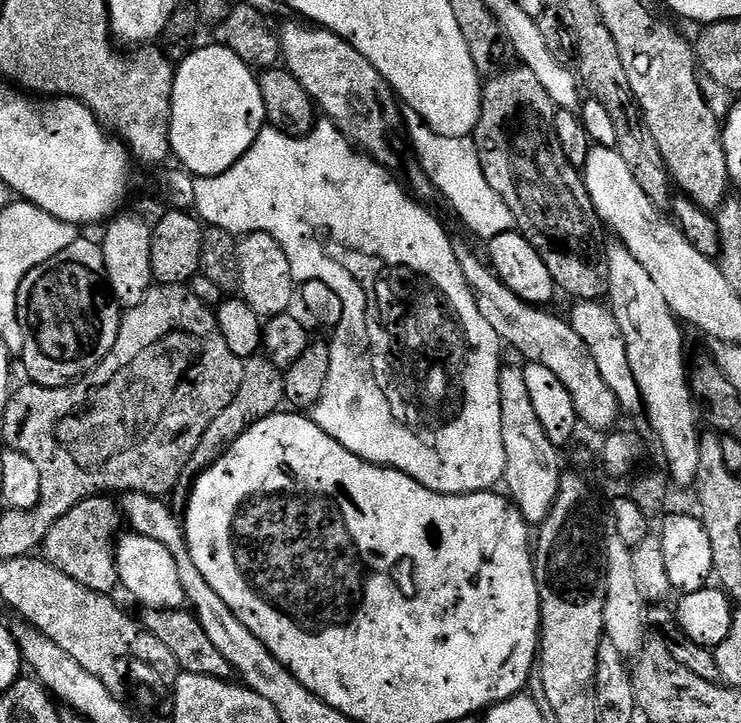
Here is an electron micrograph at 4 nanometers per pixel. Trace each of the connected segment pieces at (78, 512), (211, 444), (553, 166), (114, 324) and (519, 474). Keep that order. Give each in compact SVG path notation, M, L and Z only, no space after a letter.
M107 499L83 500L62 519L54 522L44 539L42 556L49 564L62 570L66 578L74 578L74 582L86 590L112 594L120 583L120 576L116 572L116 516L104 500Z
M263 354L252 356L244 361L242 370L242 386L238 386L238 394L234 394L234 402L210 422L206 434L202 434L202 442L198 442L198 450L194 450L194 458L186 462L186 470L182 470L182 478L170 496L170 504L173 509L183 510L188 507L188 494L192 490L193 483L200 473L205 472L217 458L222 455L225 448L237 440L250 426L262 422L262 418L273 416L281 411L284 399L284 372L274 362Z
M512 66L493 76L483 85L480 98L480 121L474 133L482 173L491 189L502 198L516 219L515 231L538 250L538 258L546 262L550 278L554 278L561 293L573 296L573 301L603 301L608 294L608 262L605 249L600 249L596 235L602 232L602 221L596 215L594 202L584 185L584 177L562 154L558 134L554 130L557 107L546 94L542 82L534 78L534 70Z
M78 238L62 254L34 266L18 290L27 379L44 388L60 388L97 368L118 338L121 315L104 273L104 250L97 241Z
M501 367L498 394L502 397L502 446L506 446L503 483L508 484L507 495L519 508L529 525L539 526L550 514L554 498L558 494L562 475L562 467L560 468L562 452L554 446L554 442L550 442L550 438L546 438L542 422L538 422L538 414L534 410L526 387L523 367Z

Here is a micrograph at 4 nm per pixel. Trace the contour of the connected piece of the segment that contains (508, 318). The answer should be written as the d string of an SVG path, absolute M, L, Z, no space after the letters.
M457 243L455 249L458 262L462 266L462 274L474 294L474 302L478 302L478 311L482 318L486 318L486 322L490 322L501 342L507 347L509 344L518 355L525 356L523 359L527 363L547 366L562 381L562 386L566 386L570 399L574 401L576 419L583 427L585 424L588 428L615 429L616 419L621 419L622 416L620 404L614 398L614 390L610 390L610 386L606 386L606 381L602 379L598 362L594 362L586 342L578 338L571 323L565 317L563 320L562 317L548 312L552 310L528 304L518 298L514 290L507 288L491 267L483 259L480 261L466 245Z

